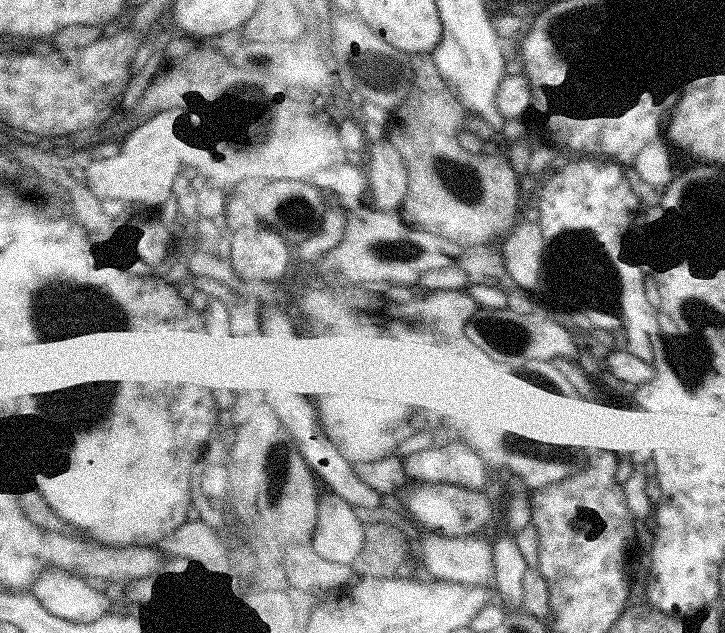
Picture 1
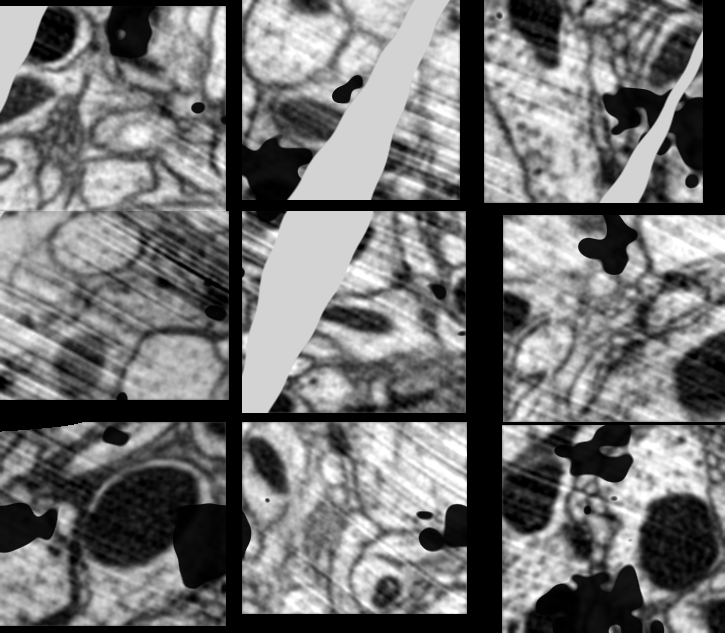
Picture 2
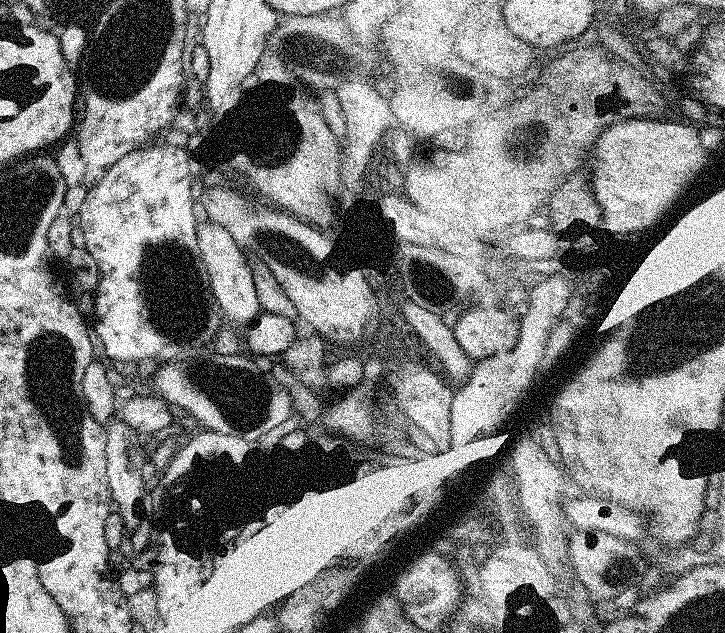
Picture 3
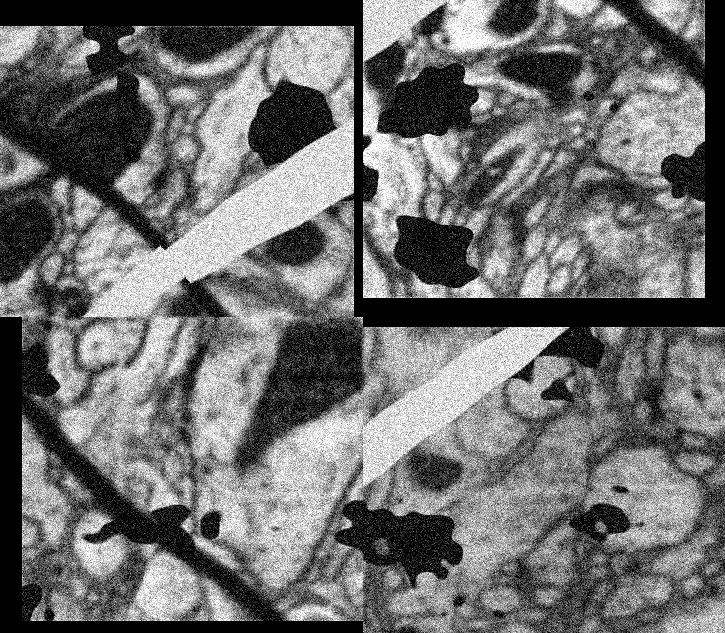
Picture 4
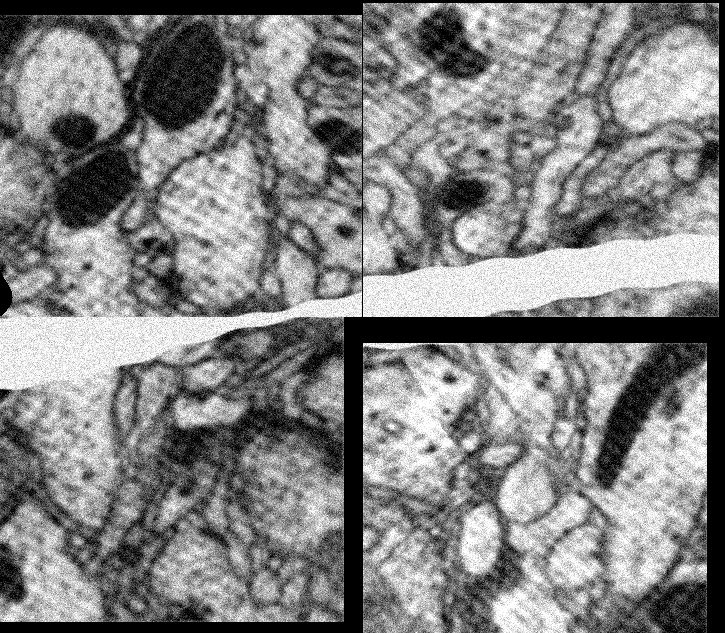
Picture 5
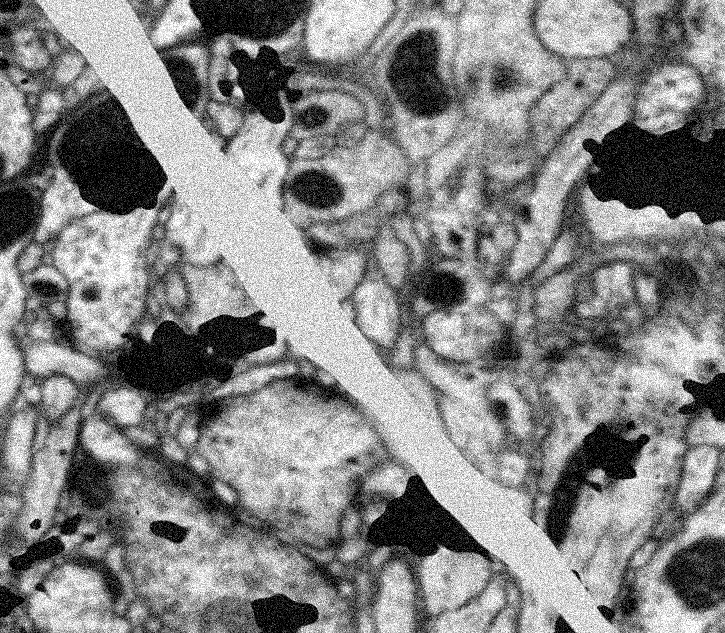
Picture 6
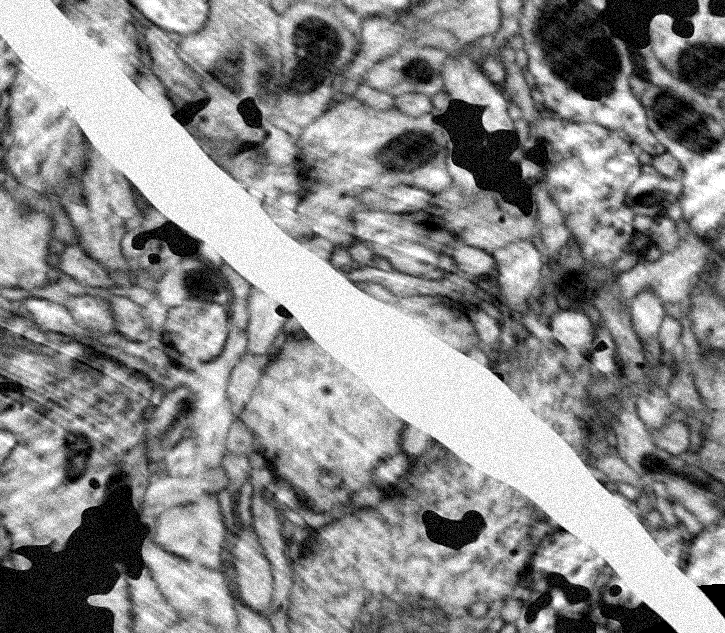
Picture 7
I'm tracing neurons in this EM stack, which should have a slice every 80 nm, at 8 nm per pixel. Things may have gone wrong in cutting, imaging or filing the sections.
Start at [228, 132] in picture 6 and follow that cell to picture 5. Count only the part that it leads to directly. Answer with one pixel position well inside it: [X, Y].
[253, 82]

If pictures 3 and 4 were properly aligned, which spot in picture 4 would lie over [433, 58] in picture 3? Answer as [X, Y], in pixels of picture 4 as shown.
[435, 456]

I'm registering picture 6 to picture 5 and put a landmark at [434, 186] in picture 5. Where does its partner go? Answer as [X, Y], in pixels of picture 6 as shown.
[409, 269]

